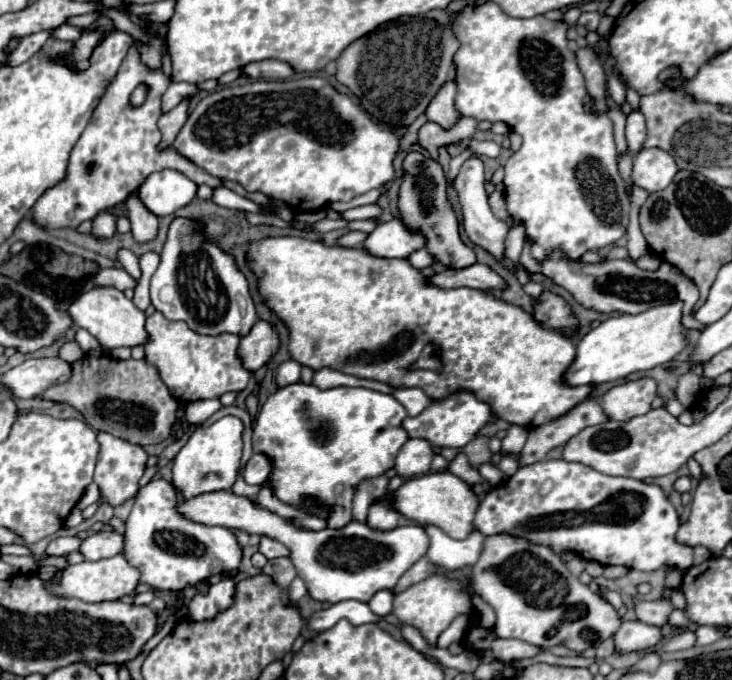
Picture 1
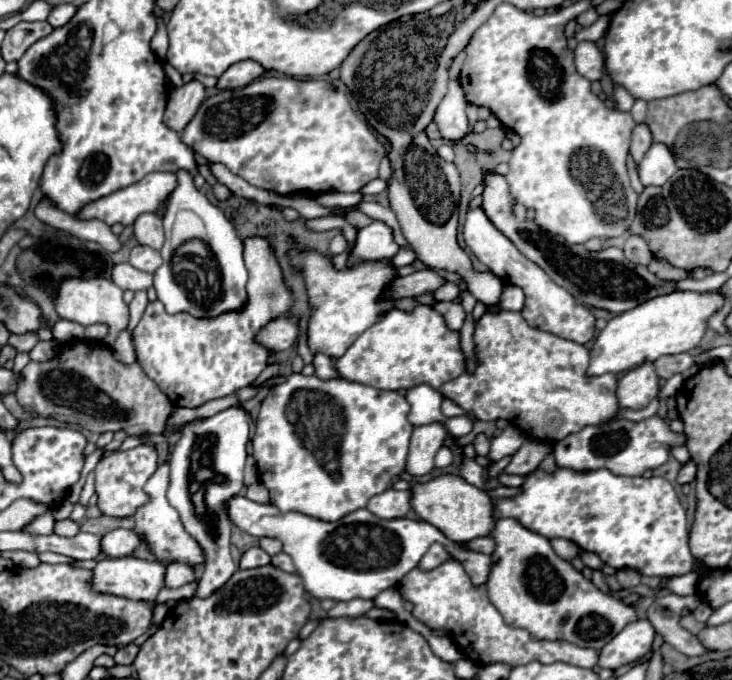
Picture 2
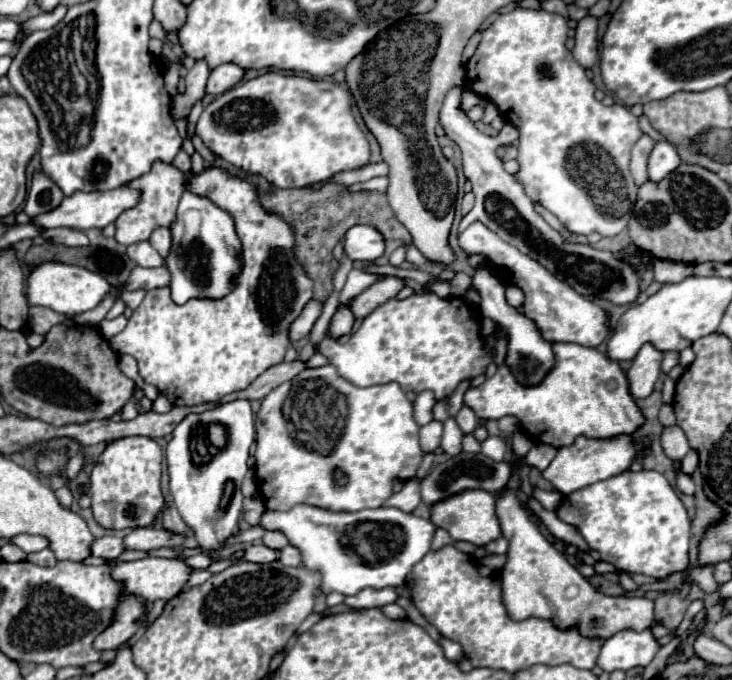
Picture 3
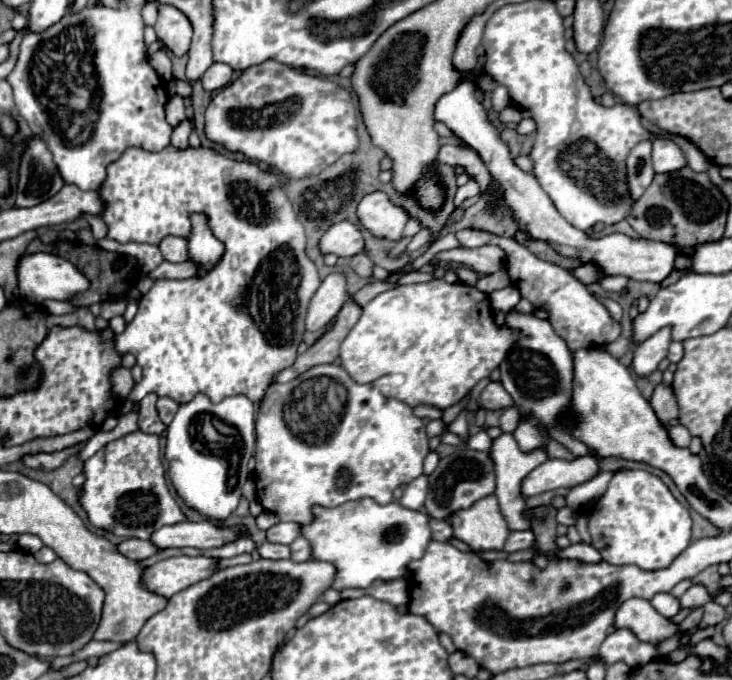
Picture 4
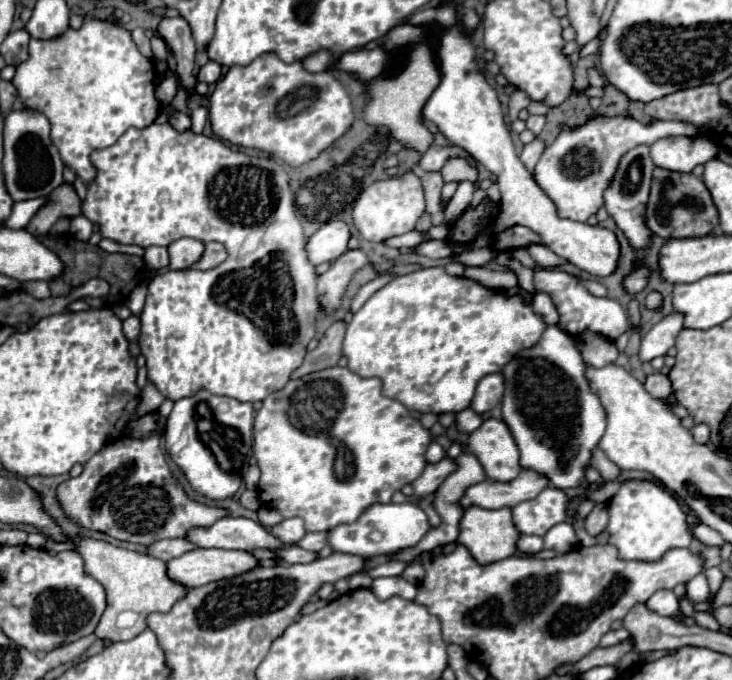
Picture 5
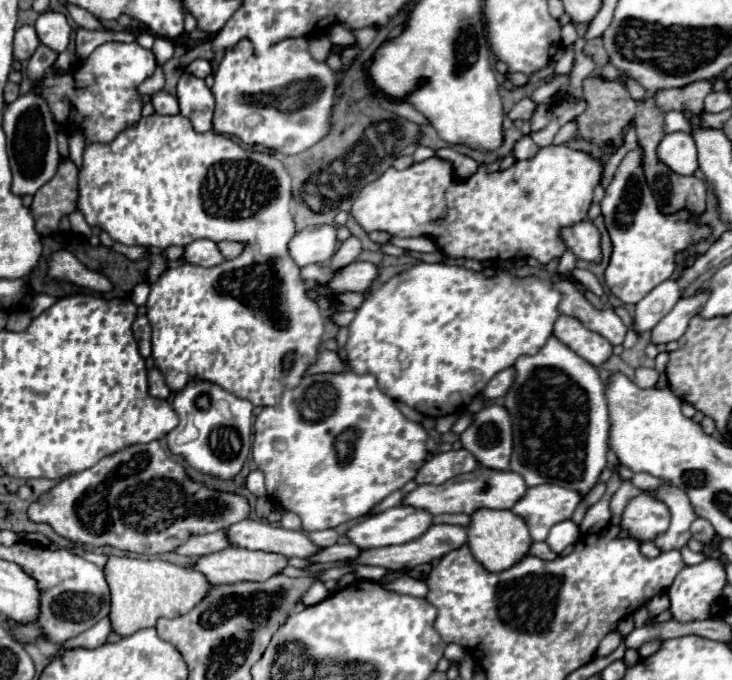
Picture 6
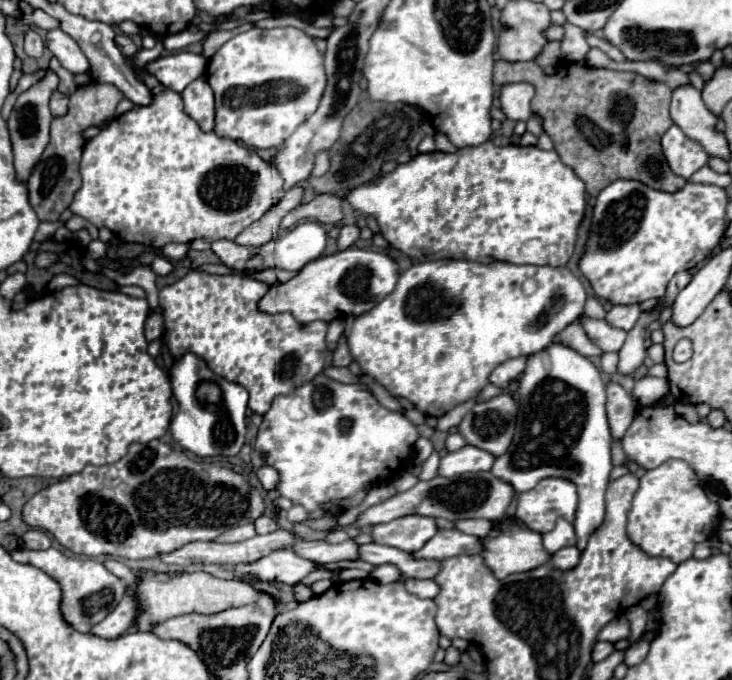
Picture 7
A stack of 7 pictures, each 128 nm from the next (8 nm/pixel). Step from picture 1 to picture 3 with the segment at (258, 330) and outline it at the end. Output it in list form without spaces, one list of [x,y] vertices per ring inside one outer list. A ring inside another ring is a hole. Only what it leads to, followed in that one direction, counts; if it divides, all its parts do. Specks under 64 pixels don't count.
[[[310,300],[306,304],[306,308],[302,310],[302,314],[296,318],[296,322],[290,326],[290,340],[296,342],[296,340],[308,336],[310,330],[312,330],[312,326],[320,318],[322,310],[324,310],[324,302],[322,300]]]

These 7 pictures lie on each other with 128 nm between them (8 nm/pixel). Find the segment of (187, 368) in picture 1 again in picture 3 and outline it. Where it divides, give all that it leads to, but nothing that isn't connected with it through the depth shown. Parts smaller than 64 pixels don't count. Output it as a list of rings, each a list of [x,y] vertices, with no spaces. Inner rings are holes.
[[[152,164],[148,174],[138,176],[124,186],[140,188],[140,204],[136,204],[136,208],[128,208],[128,212],[122,212],[116,218],[114,238],[120,244],[130,246],[134,242],[148,240],[156,228],[172,226],[172,220],[176,220],[178,202],[184,194],[184,188],[188,188],[188,192],[194,192],[198,196],[208,196],[208,200],[228,210],[228,214],[234,218],[236,234],[242,242],[240,258],[244,258],[244,264],[236,276],[236,288],[220,300],[188,300],[188,304],[178,306],[172,304],[168,286],[148,290],[142,304],[130,316],[128,326],[108,340],[110,346],[114,346],[112,350],[116,354],[134,356],[138,360],[138,372],[144,382],[154,384],[160,394],[164,394],[174,406],[198,406],[206,402],[218,402],[226,394],[248,388],[248,384],[252,384],[252,380],[256,380],[270,366],[284,362],[286,350],[292,346],[288,328],[292,326],[292,320],[296,320],[296,316],[300,316],[304,306],[312,300],[314,282],[304,272],[302,264],[294,254],[296,232],[292,232],[292,228],[288,228],[288,224],[280,220],[280,216],[272,216],[272,212],[264,212],[264,208],[260,208],[258,188],[250,180],[232,176],[224,168],[208,166],[200,174],[194,174],[182,172],[174,164]]]

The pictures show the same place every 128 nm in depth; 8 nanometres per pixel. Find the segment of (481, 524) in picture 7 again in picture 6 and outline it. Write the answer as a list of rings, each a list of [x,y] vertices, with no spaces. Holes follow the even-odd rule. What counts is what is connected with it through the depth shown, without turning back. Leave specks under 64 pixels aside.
[[[442,514],[442,516],[434,516],[434,524],[454,524],[454,526],[468,526],[470,524],[470,516],[466,514]]]

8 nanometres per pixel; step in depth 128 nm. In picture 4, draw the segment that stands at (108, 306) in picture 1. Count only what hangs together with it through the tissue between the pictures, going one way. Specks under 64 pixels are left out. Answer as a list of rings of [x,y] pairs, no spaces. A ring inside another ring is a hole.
[[[36,252],[36,254],[20,256],[20,264],[16,264],[16,274],[18,274],[20,296],[32,304],[42,304],[48,298],[64,302],[72,294],[88,288],[88,280],[76,270],[74,264],[70,264],[68,260],[64,260],[56,254],[48,254],[48,252]]]

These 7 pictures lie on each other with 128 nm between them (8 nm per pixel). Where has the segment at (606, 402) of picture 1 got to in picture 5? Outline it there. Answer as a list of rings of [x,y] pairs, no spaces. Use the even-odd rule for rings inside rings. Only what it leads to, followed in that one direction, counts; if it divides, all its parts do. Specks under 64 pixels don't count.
[[[676,312],[664,316],[658,324],[650,328],[650,332],[644,336],[640,346],[640,360],[648,362],[656,356],[664,356],[676,342],[678,332],[684,328],[684,316],[676,316]]]

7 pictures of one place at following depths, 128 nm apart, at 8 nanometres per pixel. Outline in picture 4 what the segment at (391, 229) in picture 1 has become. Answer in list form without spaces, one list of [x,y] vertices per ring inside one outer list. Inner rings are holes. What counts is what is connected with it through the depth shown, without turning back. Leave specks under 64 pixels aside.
[[[342,220],[340,224],[332,224],[324,236],[320,236],[318,244],[322,256],[336,254],[336,256],[354,256],[364,250],[364,238],[356,224]]]

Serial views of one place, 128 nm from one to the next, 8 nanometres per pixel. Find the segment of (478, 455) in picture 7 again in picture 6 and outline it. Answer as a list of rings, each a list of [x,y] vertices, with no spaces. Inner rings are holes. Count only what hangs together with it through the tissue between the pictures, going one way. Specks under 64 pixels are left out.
[[[460,448],[436,454],[428,462],[424,462],[414,480],[418,484],[444,484],[446,480],[462,472],[474,472],[478,468],[480,462],[476,460],[476,456],[472,456],[472,452],[468,452],[466,448]]]

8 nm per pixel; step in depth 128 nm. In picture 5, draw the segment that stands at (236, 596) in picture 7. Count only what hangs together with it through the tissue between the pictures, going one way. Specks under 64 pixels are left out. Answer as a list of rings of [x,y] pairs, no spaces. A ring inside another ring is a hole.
[[[76,540],[76,546],[78,554],[86,562],[86,572],[92,574],[108,594],[108,606],[94,630],[98,638],[106,638],[110,642],[136,638],[146,628],[148,614],[170,612],[172,604],[188,592],[188,588],[180,588],[180,584],[172,584],[172,580],[168,580],[162,560],[126,548],[116,548],[104,540]]]

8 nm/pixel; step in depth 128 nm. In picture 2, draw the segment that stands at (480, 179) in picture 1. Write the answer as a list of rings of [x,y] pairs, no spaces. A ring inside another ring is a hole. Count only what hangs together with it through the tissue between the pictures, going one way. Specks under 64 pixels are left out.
[[[482,208],[470,210],[466,214],[466,222],[464,222],[464,242],[466,246],[472,250],[472,254],[486,264],[498,278],[520,286],[526,294],[526,304],[522,308],[522,316],[526,318],[526,322],[536,328],[536,330],[544,330],[550,332],[554,336],[560,336],[564,340],[572,340],[578,344],[588,344],[594,334],[596,334],[596,316],[592,314],[592,310],[584,304],[574,302],[574,296],[564,290],[562,286],[558,286],[556,282],[552,282],[548,278],[548,274],[532,264],[526,256],[522,256],[516,246],[502,234],[496,230],[496,226],[486,218]]]

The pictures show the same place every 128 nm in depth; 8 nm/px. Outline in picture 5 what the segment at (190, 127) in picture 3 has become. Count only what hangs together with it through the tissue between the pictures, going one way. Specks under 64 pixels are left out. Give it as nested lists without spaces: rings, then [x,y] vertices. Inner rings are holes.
[[[208,60],[208,62],[200,68],[200,72],[198,72],[198,82],[214,84],[214,82],[218,82],[220,76],[222,76],[222,66],[216,64],[216,62],[212,62],[212,60]]]

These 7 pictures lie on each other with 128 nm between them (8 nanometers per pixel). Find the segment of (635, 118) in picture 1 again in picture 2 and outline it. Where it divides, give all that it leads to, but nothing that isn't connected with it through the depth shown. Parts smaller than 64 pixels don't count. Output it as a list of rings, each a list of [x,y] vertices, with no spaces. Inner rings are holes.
[[[638,124],[634,128],[632,146],[630,146],[630,154],[632,154],[632,158],[634,158],[636,164],[640,164],[640,160],[644,158],[644,154],[648,152],[650,146],[652,146],[652,134],[648,132],[648,126],[646,124]]]

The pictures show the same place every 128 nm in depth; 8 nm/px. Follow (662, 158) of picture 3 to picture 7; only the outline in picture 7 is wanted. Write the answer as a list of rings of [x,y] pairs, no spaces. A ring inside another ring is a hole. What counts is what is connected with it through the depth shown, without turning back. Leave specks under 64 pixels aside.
[[[670,126],[662,136],[662,150],[668,160],[668,166],[676,176],[690,178],[696,170],[700,170],[708,162],[708,154],[700,144],[688,140],[678,126]]]

